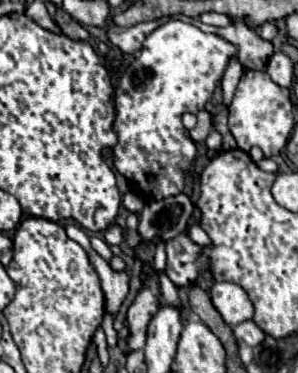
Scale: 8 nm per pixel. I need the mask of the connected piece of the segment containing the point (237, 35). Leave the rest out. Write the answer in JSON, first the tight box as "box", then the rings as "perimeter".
{"box":[184,17,274,71],"perimeter":[[[184,17],[184,21],[196,25],[198,29],[202,29],[206,33],[216,33],[216,35],[228,39],[230,43],[238,45],[238,59],[248,69],[256,69],[256,71],[266,69],[266,63],[268,63],[270,55],[274,53],[274,45],[270,41],[262,39],[244,21],[234,21],[232,25],[228,25],[224,29],[218,29],[218,27],[212,27],[212,25],[204,25],[200,19],[192,19],[192,17]]]}

